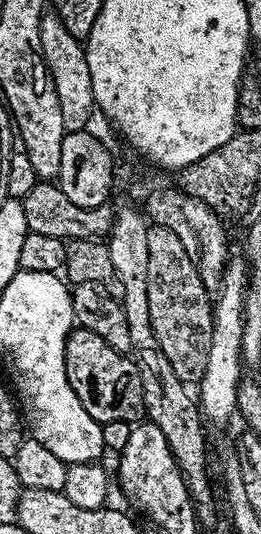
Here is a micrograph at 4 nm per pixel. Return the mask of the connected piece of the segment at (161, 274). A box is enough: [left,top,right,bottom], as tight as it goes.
[148,226,213,385]

